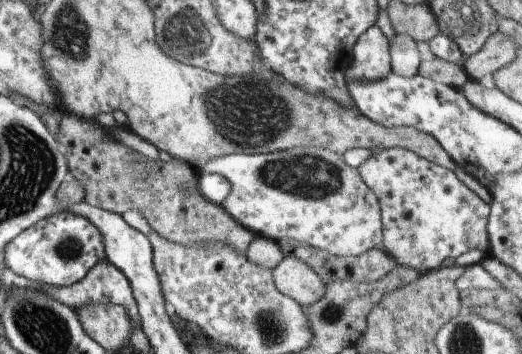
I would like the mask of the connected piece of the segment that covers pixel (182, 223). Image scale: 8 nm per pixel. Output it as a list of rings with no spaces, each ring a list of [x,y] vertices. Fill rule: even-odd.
[[[71,113],[57,114],[58,131],[53,134],[61,144],[66,158],[69,174],[83,187],[83,203],[99,207],[109,212],[122,215],[126,210],[139,212],[149,226],[164,239],[171,242],[187,242],[187,240],[219,240],[231,245],[238,253],[246,251],[247,245],[254,236],[248,228],[233,220],[218,204],[209,202],[198,189],[199,174],[185,161],[171,157],[169,160],[147,159],[139,155],[116,139],[108,137],[96,122],[80,119]]]

